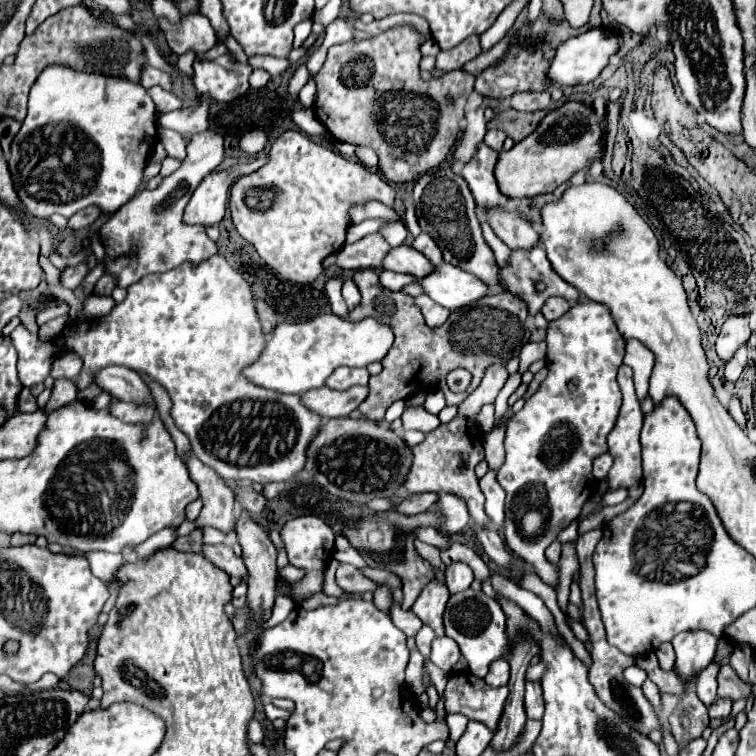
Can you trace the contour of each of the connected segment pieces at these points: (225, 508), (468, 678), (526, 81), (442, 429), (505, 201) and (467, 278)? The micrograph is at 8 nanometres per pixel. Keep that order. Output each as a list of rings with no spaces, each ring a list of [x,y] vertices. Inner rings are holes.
[[[187,452],[183,462],[199,486],[199,494],[203,500],[203,510],[197,518],[199,526],[213,526],[223,532],[231,532],[235,524],[235,494],[225,484],[225,480],[207,464],[203,464],[193,452]]]
[[[451,674],[445,688],[445,710],[459,712],[469,720],[483,722],[489,730],[495,732],[501,708],[507,698],[507,686],[491,688],[483,678],[465,674]]]
[[[523,22],[515,38],[509,40],[509,46],[503,58],[495,66],[487,68],[483,74],[477,76],[475,92],[489,98],[509,98],[513,92],[519,92],[519,90],[525,90],[525,92],[547,90],[551,86],[549,76],[547,76],[549,64],[551,64],[551,58],[543,54],[543,36],[539,40],[539,34],[533,32],[533,26],[529,22]]]
[[[493,364],[485,370],[485,376],[481,384],[459,404],[457,416],[449,424],[441,424],[437,430],[429,432],[425,440],[419,446],[413,446],[413,468],[409,472],[409,480],[405,482],[405,488],[415,492],[449,492],[459,496],[473,518],[475,526],[487,526],[489,520],[483,512],[483,496],[479,490],[479,478],[475,476],[475,466],[483,460],[483,444],[481,444],[481,432],[477,428],[477,414],[485,404],[493,404],[499,390],[507,382],[509,372],[505,364]]]
[[[481,142],[477,146],[475,156],[463,168],[463,178],[469,182],[469,188],[481,210],[513,208],[511,198],[505,196],[497,186],[497,178],[495,178],[497,160],[499,160],[499,152]]]
[[[451,264],[439,266],[435,274],[421,278],[419,284],[423,286],[429,298],[433,298],[437,304],[449,310],[467,308],[473,302],[491,294],[489,284]]]

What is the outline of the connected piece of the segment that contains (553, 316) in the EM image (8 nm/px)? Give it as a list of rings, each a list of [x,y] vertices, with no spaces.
[[[549,298],[549,300],[543,304],[541,312],[543,312],[543,316],[551,322],[551,320],[557,320],[559,316],[563,316],[569,308],[571,308],[571,304],[569,304],[565,298]]]

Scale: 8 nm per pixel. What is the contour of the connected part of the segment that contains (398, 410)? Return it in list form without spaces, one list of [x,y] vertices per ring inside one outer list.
[[[405,401],[394,402],[386,411],[385,421],[387,423],[391,423],[395,419],[400,418],[404,410],[405,410]]]

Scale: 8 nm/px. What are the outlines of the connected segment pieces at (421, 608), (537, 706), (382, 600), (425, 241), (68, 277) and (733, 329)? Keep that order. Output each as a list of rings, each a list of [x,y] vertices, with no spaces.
[[[431,580],[419,594],[419,598],[413,604],[413,612],[425,622],[429,624],[437,636],[443,636],[443,610],[445,604],[449,600],[449,590],[443,582],[439,580]]]
[[[527,682],[525,684],[525,714],[531,720],[541,720],[543,718],[543,694],[539,682]]]
[[[379,586],[375,590],[375,606],[383,612],[389,612],[389,604],[391,604],[391,592],[387,586]]]
[[[421,232],[415,240],[413,240],[413,248],[419,250],[421,254],[425,254],[435,266],[443,264],[443,256],[441,256],[441,250],[437,248],[437,244],[433,242],[433,238],[427,234],[427,232]]]
[[[79,264],[79,266],[75,266],[75,268],[63,268],[59,280],[61,280],[61,284],[67,286],[67,288],[79,286],[81,280],[87,276],[87,272],[89,272],[89,270],[87,270],[87,264]]]
[[[729,318],[729,320],[723,324],[723,328],[721,328],[719,336],[717,336],[715,348],[717,348],[719,358],[727,364],[727,362],[733,358],[733,354],[735,354],[741,346],[747,344],[749,336],[751,336],[749,318]]]

